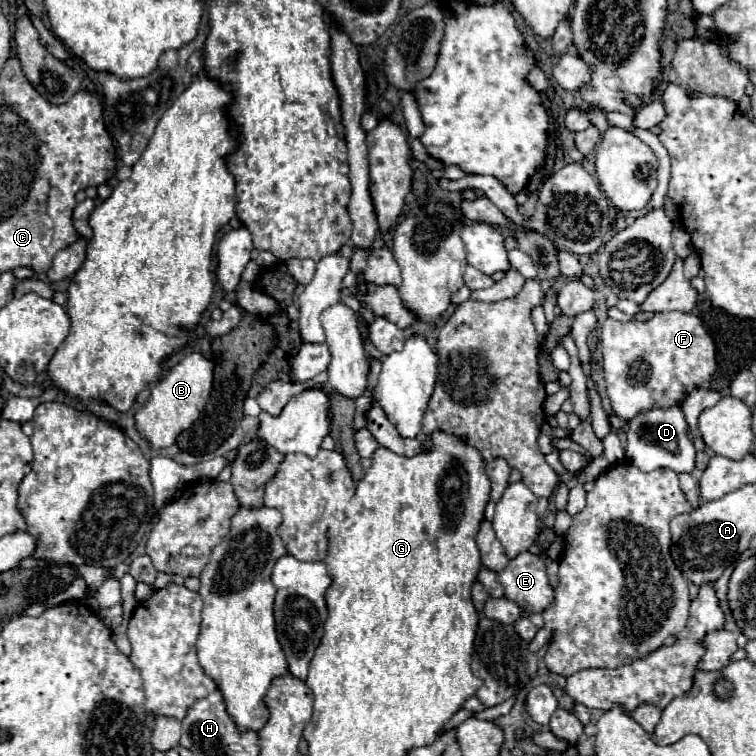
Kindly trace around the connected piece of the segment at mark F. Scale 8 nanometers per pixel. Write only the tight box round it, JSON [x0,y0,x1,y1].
[600,312,716,420]

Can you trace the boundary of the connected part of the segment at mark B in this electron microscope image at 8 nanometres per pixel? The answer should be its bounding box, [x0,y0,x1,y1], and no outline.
[136,352,216,448]

